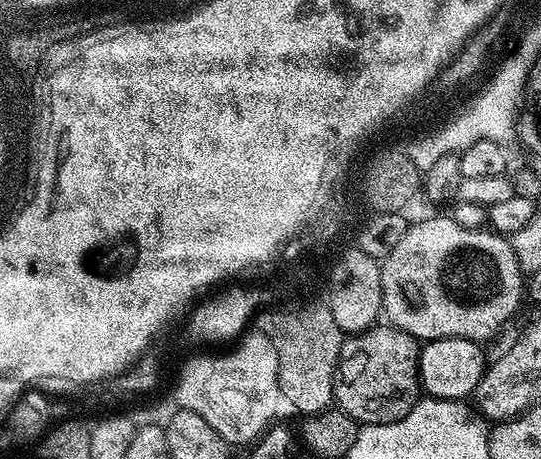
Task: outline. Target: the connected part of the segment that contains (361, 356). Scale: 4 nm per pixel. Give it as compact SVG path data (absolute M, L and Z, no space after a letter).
M379 325L344 337L335 369L334 401L338 409L364 426L380 426L401 420L421 397L420 343L413 335L393 325Z

